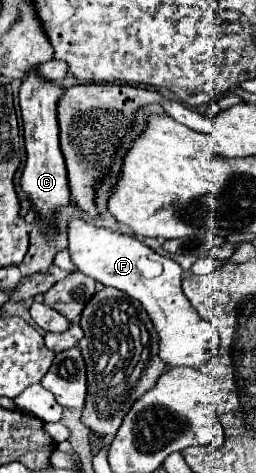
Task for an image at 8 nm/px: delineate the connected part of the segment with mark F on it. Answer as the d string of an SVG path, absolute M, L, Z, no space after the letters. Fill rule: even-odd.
M71 217L67 227L69 255L79 271L99 281L105 287L123 291L127 297L137 299L153 321L159 335L159 357L167 369L175 367L203 367L217 355L219 333L211 323L199 317L181 291L183 269L171 257L163 257L149 249L133 235L113 231L107 227L95 227L89 221Z

